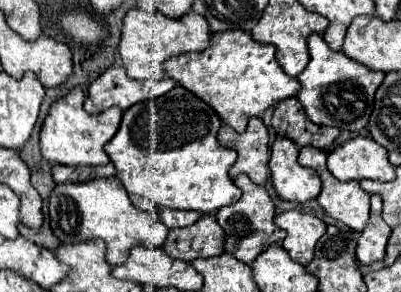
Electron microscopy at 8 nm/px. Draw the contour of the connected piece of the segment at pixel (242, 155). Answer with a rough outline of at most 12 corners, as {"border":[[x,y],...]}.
{"border":[[261,118],[243,134],[221,126],[217,140],[237,150],[231,178],[269,178],[269,134]]}

